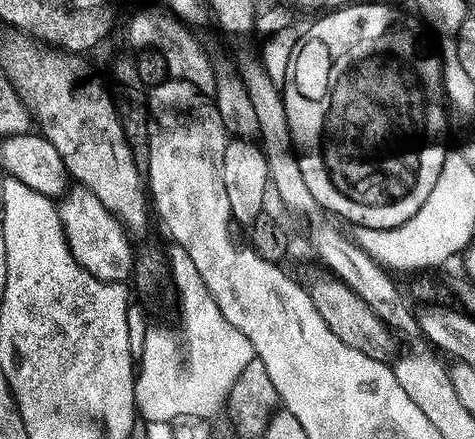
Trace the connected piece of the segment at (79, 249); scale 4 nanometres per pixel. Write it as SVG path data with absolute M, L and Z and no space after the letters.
M74 186L61 197L57 205L58 217L66 235L72 258L80 267L97 278L106 280L109 284L126 282L131 279L134 271L135 249L130 249L128 233L122 223L92 194L92 190Z

